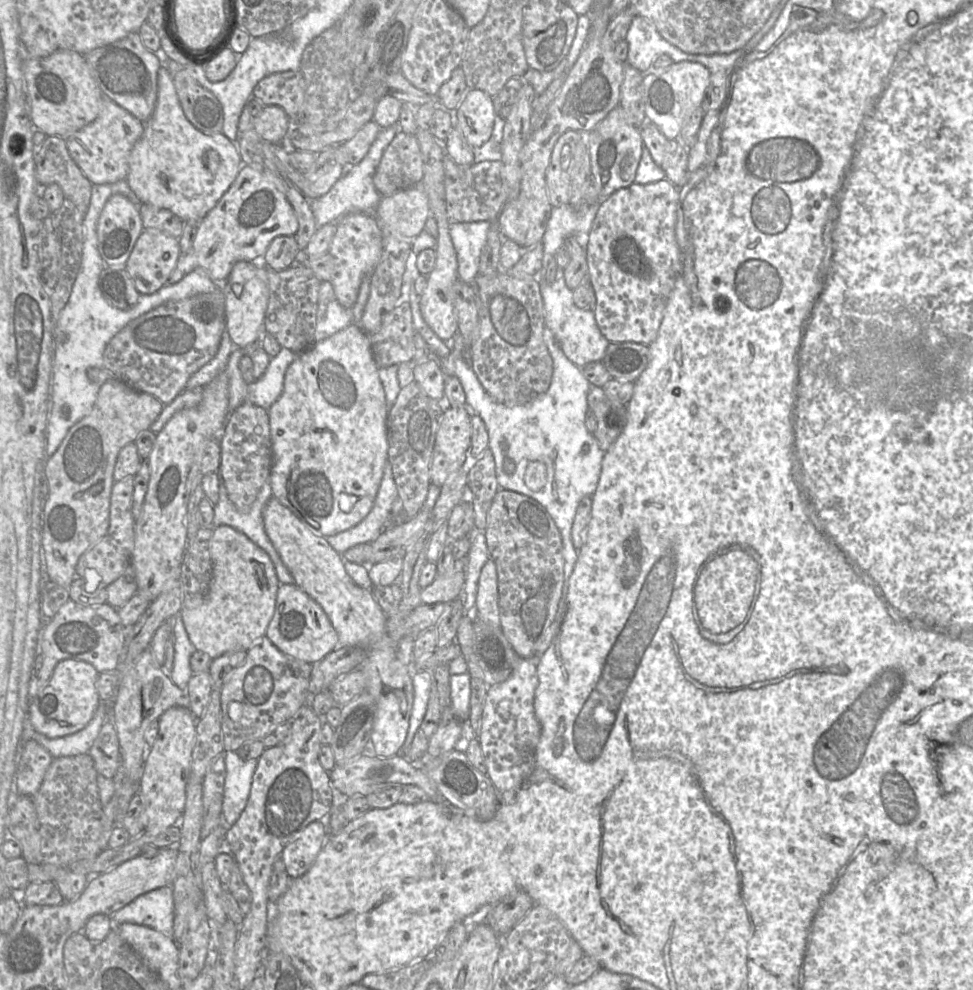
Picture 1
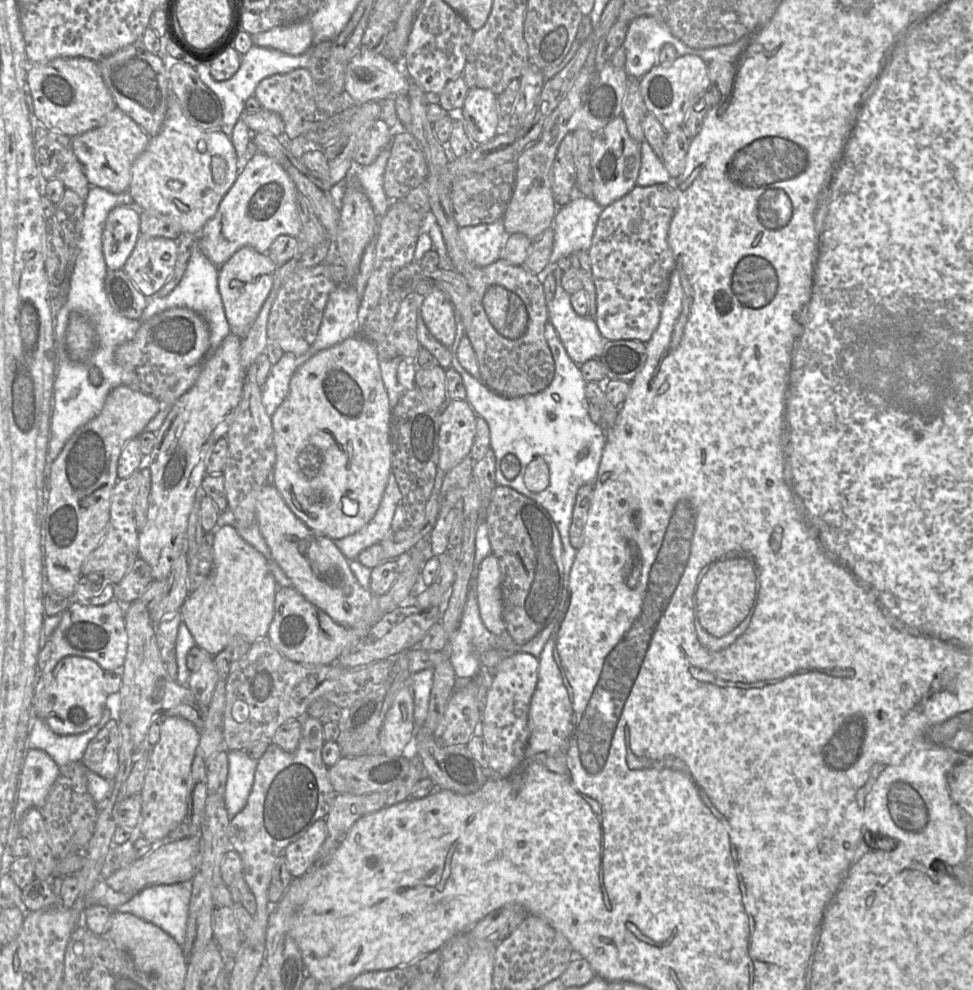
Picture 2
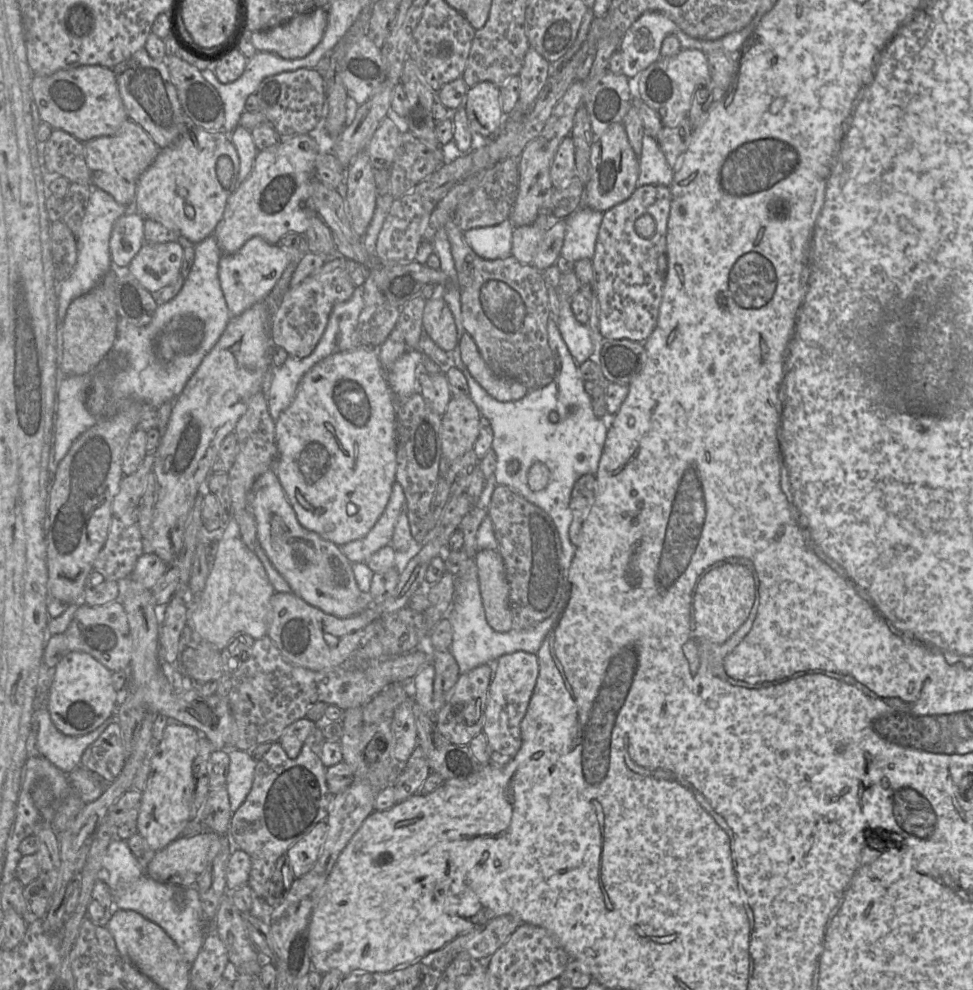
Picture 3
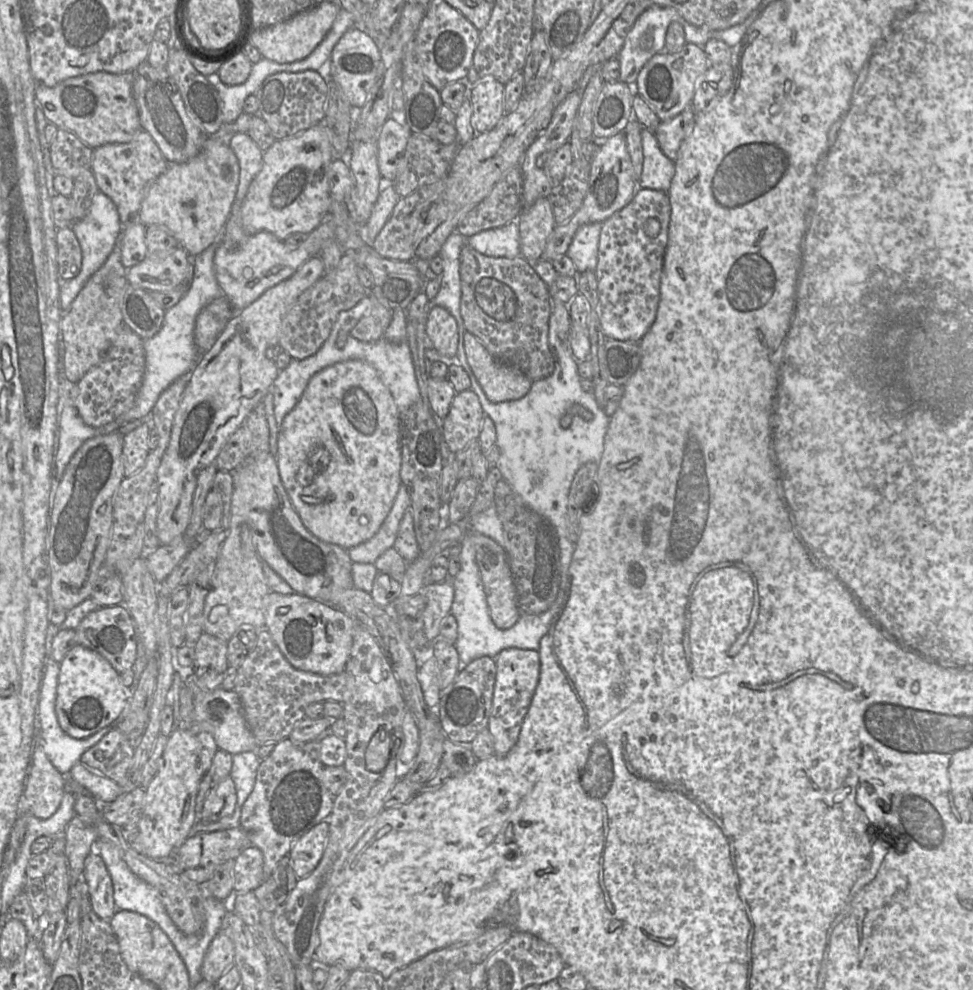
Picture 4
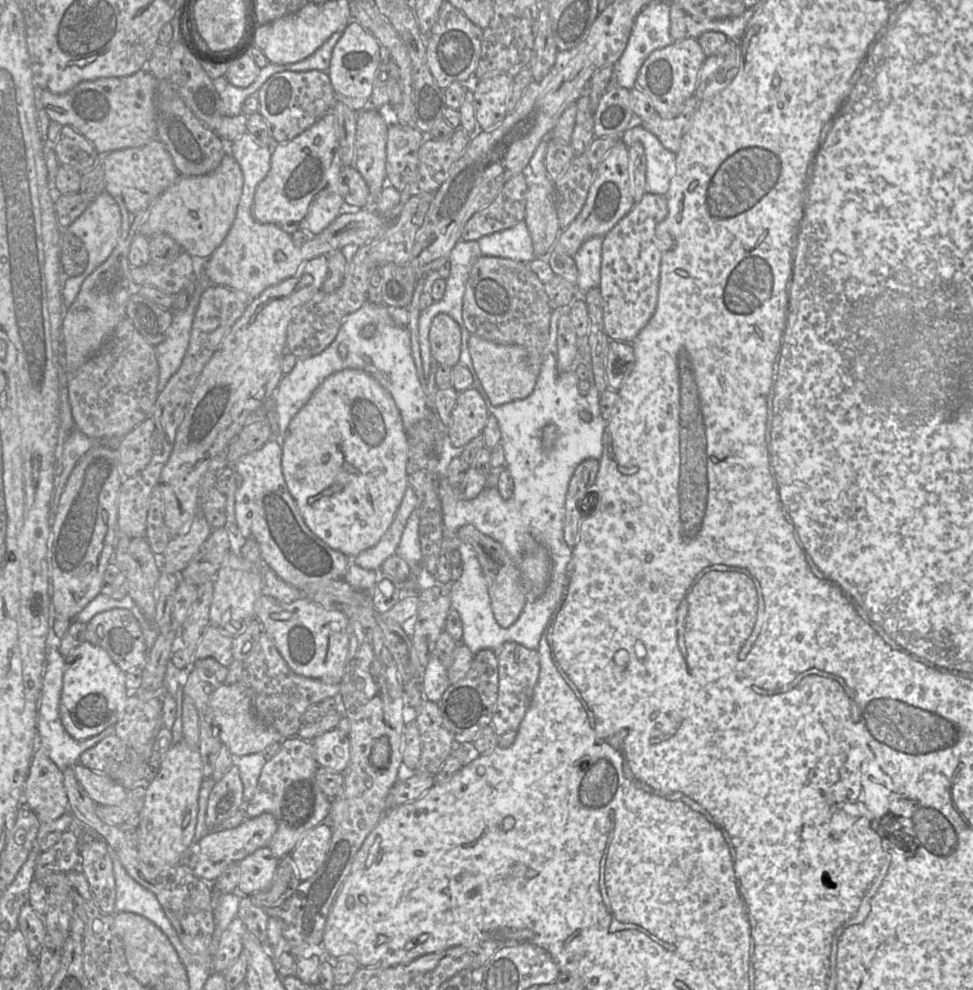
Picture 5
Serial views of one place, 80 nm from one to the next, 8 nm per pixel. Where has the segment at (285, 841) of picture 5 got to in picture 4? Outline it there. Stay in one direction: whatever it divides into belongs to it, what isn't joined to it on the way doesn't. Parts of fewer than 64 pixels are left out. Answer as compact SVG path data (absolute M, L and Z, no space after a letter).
M289 738L283 739L275 743L273 751L260 762L260 765L257 770L256 782L254 788L241 807L241 816L240 816L240 827L243 828L249 835L250 842L252 846L259 848L263 854L263 873L264 877L268 878L272 874L273 870L277 866L277 863L280 859L289 854L292 846L297 842L303 835L305 835L309 830L320 822L326 822L329 825L329 815L332 812L334 805L334 797L329 790L325 787L322 782L322 770L324 768L323 763L320 760L320 740L316 739L314 741L307 742L303 745L294 744Z

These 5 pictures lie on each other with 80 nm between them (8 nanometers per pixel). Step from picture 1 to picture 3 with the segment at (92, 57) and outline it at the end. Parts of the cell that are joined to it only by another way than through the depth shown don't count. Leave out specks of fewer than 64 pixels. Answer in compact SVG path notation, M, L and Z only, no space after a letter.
M145 47L112 69L129 119L140 125L159 149L174 144L186 125L186 114L178 100L166 60L150 57Z

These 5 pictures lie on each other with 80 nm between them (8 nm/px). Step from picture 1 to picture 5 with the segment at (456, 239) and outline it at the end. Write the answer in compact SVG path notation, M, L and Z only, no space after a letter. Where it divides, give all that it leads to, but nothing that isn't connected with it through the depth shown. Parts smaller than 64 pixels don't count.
M524 220L509 229L484 236L477 242L483 256L503 257L524 263L536 258Z

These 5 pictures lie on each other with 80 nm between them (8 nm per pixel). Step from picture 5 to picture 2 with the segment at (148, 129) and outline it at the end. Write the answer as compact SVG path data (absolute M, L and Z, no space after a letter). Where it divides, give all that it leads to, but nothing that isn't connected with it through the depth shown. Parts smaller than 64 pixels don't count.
M61 57L45 64L28 62L27 82L37 118L50 131L61 132L71 138L103 125L108 115L117 107L103 81L98 63L84 57Z

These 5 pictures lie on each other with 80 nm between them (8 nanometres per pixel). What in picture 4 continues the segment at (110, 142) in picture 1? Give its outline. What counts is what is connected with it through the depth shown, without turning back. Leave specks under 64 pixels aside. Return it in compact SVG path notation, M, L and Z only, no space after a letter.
M141 130L128 143L107 143L94 149L92 172L100 191L116 205L122 227L140 220L142 202L157 178L165 172L169 163L157 143L146 130Z

